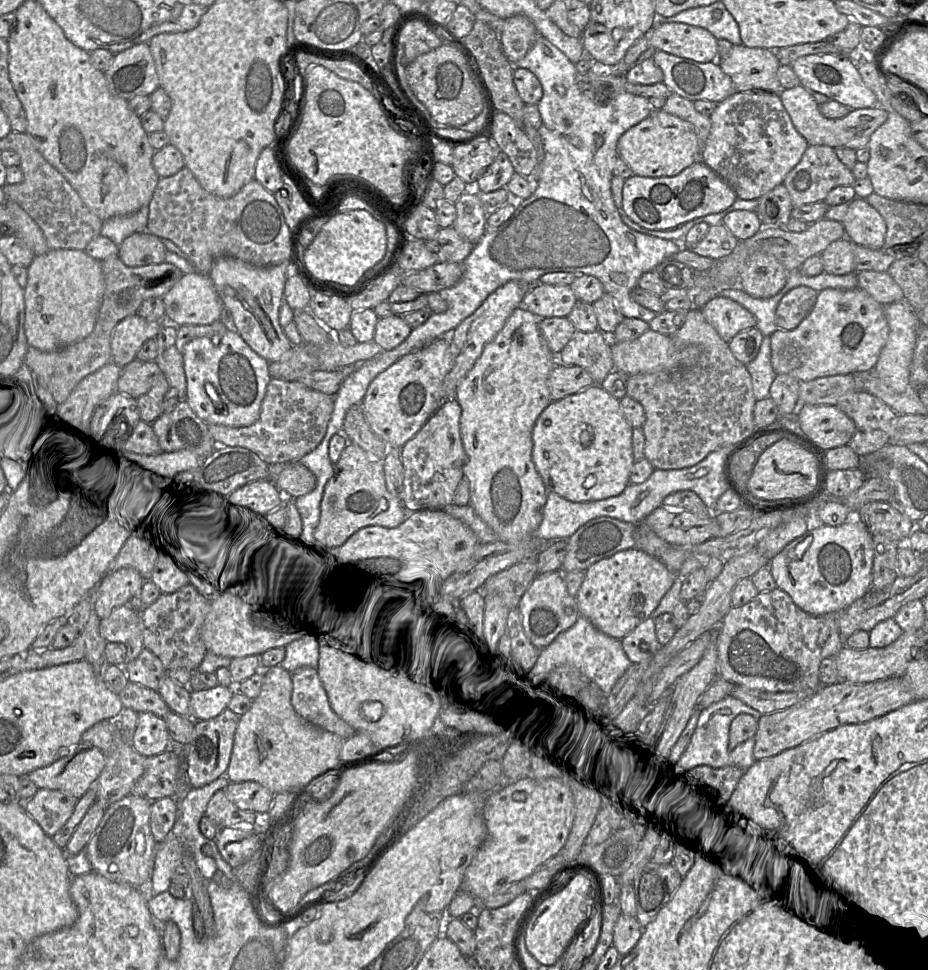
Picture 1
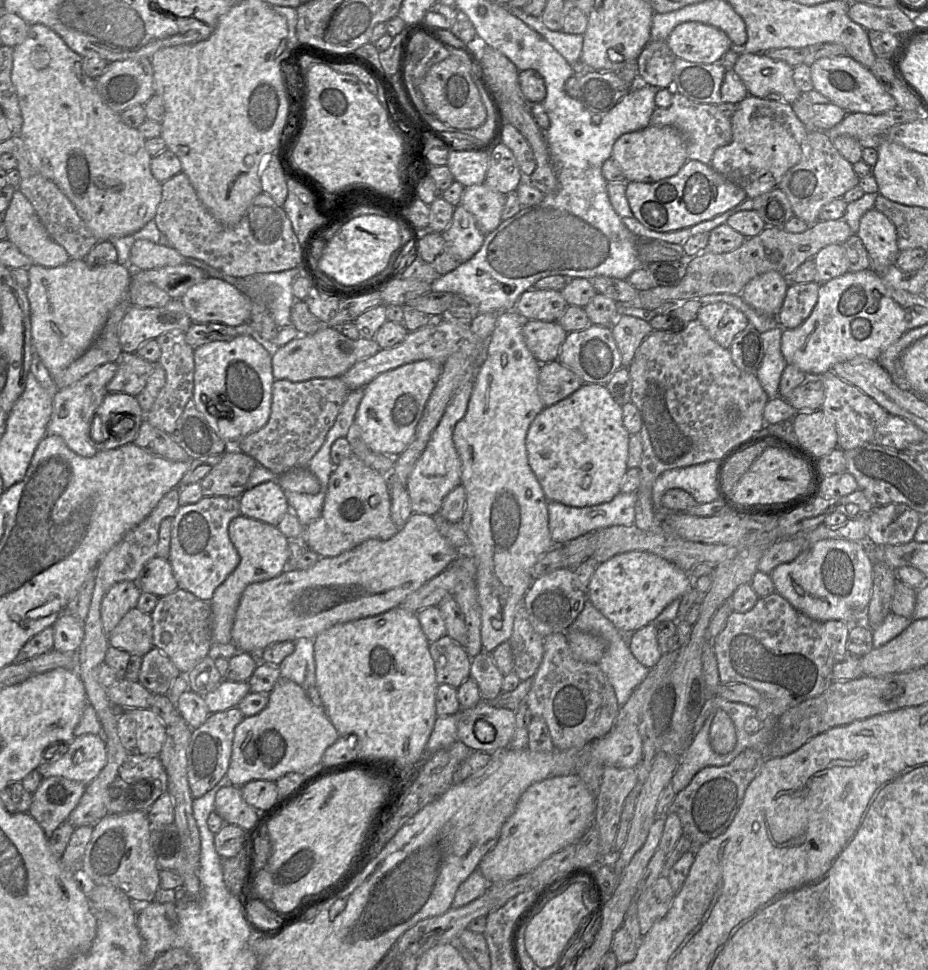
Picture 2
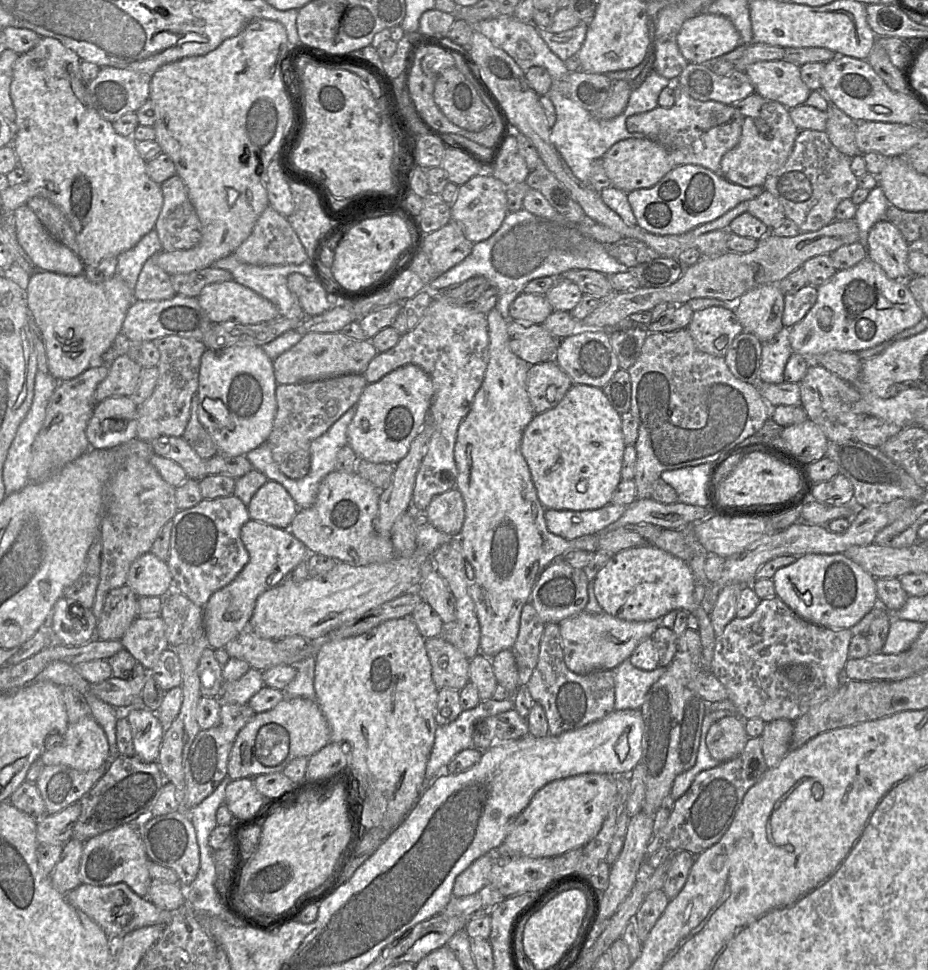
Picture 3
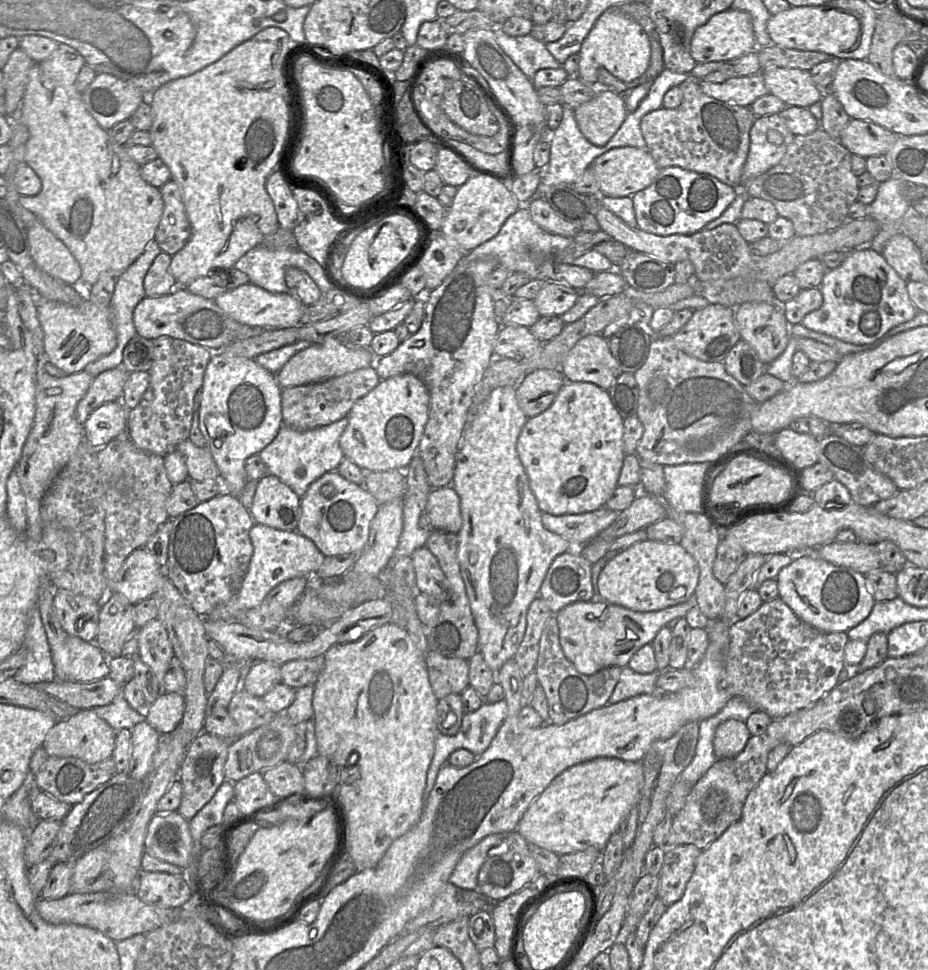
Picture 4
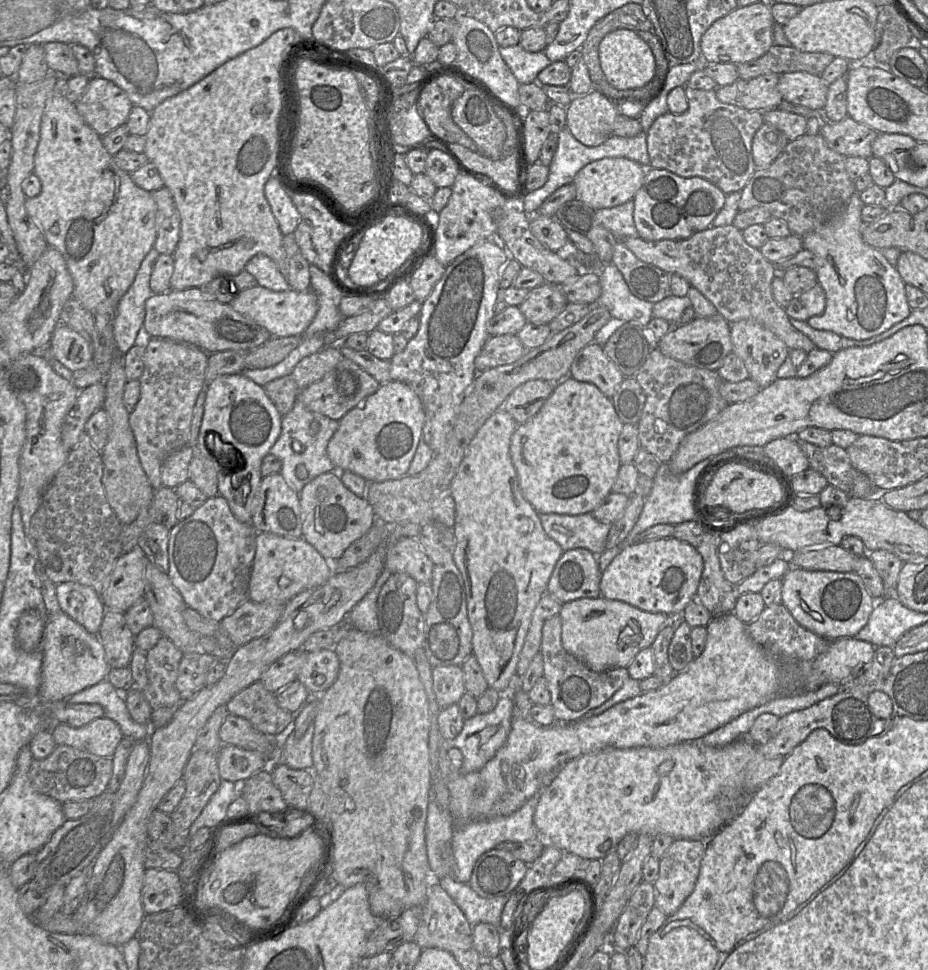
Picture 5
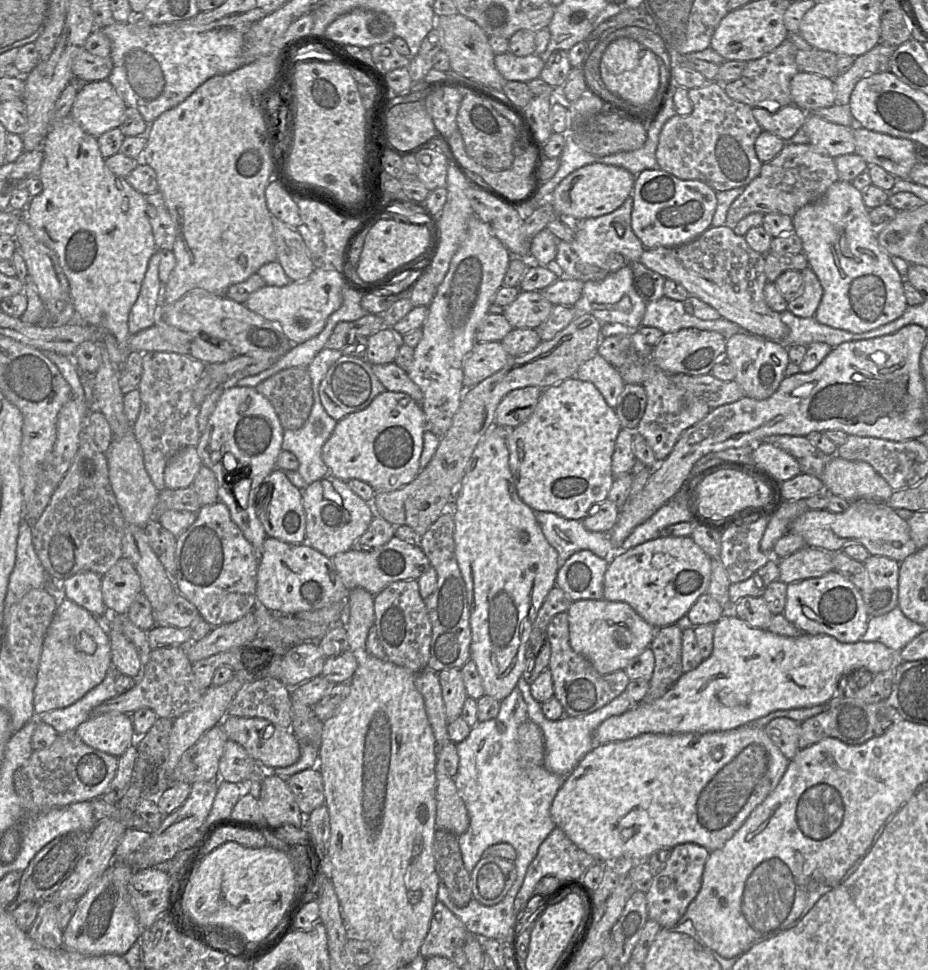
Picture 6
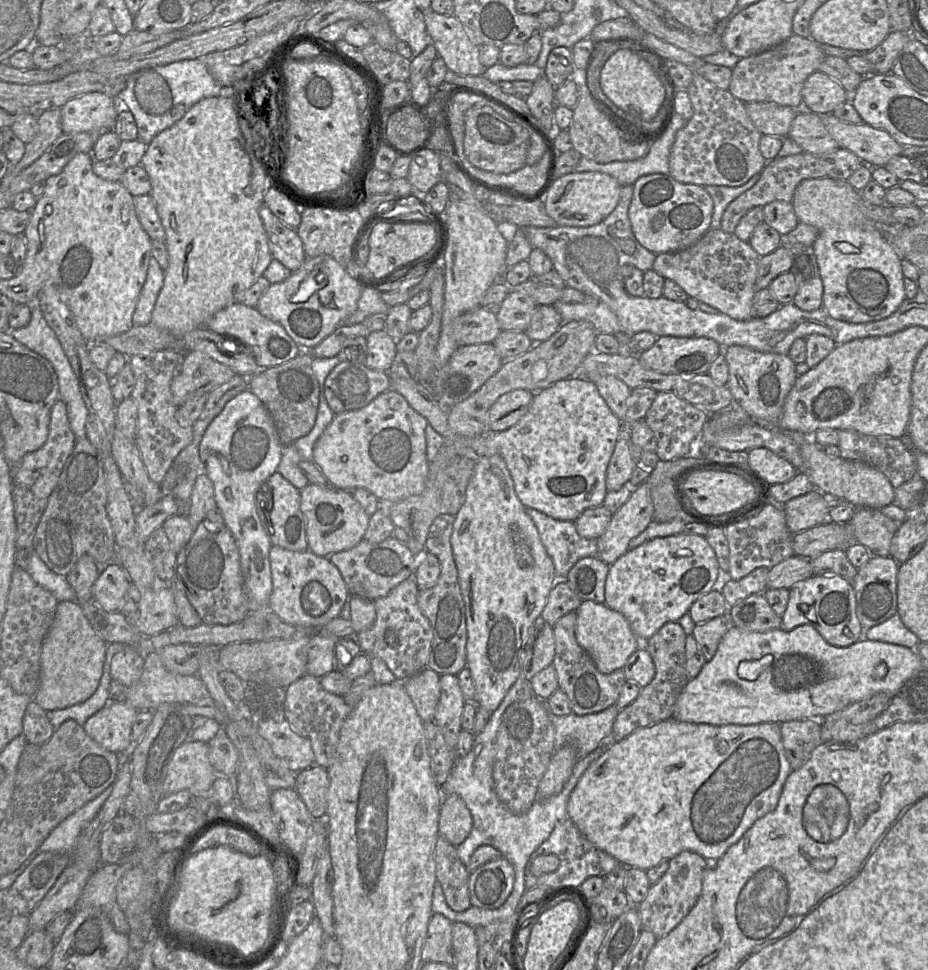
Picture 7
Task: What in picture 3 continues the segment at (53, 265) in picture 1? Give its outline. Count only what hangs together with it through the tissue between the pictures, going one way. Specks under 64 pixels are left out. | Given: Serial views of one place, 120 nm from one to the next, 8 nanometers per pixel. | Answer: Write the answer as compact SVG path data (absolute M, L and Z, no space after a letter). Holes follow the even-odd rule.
M44 270L30 274L25 295L30 317L35 321L45 342L48 373L58 381L78 377L118 342L126 313L136 301L133 291L118 275L101 283L93 283L84 274L70 276Z

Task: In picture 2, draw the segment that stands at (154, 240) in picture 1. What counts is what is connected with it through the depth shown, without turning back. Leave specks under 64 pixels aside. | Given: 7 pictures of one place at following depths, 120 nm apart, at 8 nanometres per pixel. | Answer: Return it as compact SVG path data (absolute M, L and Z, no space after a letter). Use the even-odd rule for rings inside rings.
M138 239L130 250L129 267L142 271L185 264L185 258L172 247Z

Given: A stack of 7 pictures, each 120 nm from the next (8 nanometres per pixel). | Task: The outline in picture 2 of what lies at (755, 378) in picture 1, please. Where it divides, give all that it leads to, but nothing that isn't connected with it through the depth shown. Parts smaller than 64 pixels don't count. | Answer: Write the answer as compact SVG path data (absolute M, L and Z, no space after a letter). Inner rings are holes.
M780 326L761 334L764 356L756 372L756 377L769 399L779 396L779 383L787 363L781 352Z

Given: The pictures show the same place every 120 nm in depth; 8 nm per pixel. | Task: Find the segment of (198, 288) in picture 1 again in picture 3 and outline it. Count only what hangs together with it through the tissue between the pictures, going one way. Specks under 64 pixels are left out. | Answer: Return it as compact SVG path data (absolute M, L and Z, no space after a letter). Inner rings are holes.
M234 280L206 285L197 301L213 324L251 325L280 316L269 300Z

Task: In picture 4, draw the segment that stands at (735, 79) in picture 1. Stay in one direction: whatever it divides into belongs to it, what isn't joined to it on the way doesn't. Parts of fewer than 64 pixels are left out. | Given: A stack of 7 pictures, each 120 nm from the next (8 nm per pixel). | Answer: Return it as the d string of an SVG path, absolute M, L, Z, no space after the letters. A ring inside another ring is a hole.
M777 67L762 70L761 74L769 93L781 99L787 106L808 108L823 98L824 91L815 84L807 70Z

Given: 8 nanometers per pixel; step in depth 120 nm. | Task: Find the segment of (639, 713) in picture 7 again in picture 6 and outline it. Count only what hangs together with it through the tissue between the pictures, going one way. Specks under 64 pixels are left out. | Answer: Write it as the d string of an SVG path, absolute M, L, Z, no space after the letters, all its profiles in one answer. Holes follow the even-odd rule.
M674 623L657 628L649 645L654 658L654 671L649 690L642 702L661 698L683 674L681 664L682 630Z

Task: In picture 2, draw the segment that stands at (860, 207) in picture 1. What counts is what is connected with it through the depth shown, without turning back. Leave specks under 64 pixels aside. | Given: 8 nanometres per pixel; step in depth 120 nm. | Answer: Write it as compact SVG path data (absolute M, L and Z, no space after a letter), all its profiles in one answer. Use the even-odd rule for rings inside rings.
M874 208L865 212L856 235L868 252L871 270L882 273L896 264L900 253L896 228L883 213Z

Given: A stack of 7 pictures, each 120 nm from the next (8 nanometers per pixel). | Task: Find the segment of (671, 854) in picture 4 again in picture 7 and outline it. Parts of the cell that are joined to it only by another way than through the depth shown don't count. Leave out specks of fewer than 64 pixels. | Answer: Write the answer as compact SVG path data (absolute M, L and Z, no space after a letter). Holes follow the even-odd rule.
M682 851L669 860L669 867L664 875L649 888L645 899L637 906L642 930L651 931L662 938L671 932L693 908L702 890L705 870L710 862L692 851Z

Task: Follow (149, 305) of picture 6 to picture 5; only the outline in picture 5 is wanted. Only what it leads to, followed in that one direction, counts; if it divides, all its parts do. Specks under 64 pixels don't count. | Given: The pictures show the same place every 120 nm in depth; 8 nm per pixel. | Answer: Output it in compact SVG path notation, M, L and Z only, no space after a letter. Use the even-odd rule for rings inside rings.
M155 247L148 252L132 285L116 306L114 340L118 354L125 355L133 345L144 339L145 303L154 294L150 288L150 276L159 255Z

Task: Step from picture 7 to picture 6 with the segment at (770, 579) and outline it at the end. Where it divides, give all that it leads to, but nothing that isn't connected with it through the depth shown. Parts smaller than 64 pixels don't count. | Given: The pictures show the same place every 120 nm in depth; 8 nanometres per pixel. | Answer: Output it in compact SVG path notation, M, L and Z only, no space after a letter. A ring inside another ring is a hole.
M805 546L778 560L778 580L788 584L807 578L821 577L833 571L832 552Z

